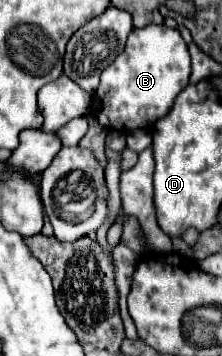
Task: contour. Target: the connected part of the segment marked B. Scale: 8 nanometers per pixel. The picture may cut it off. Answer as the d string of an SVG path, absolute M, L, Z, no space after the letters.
M156 24L136 28L124 52L102 72L100 86L92 96L92 114L108 130L128 132L152 126L156 118L166 116L178 92L186 88L188 78L190 54L178 30Z

